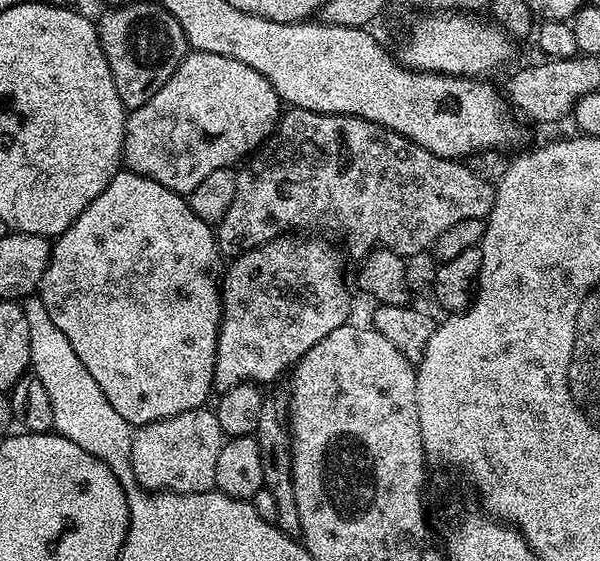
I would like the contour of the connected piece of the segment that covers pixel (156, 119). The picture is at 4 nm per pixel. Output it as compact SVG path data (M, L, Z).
M192 51L185 55L162 89L125 118L122 163L134 174L158 181L158 185L166 185L166 189L187 197L214 169L232 167L251 156L275 132L281 114L280 96L270 81L250 69L250 65L218 53Z

